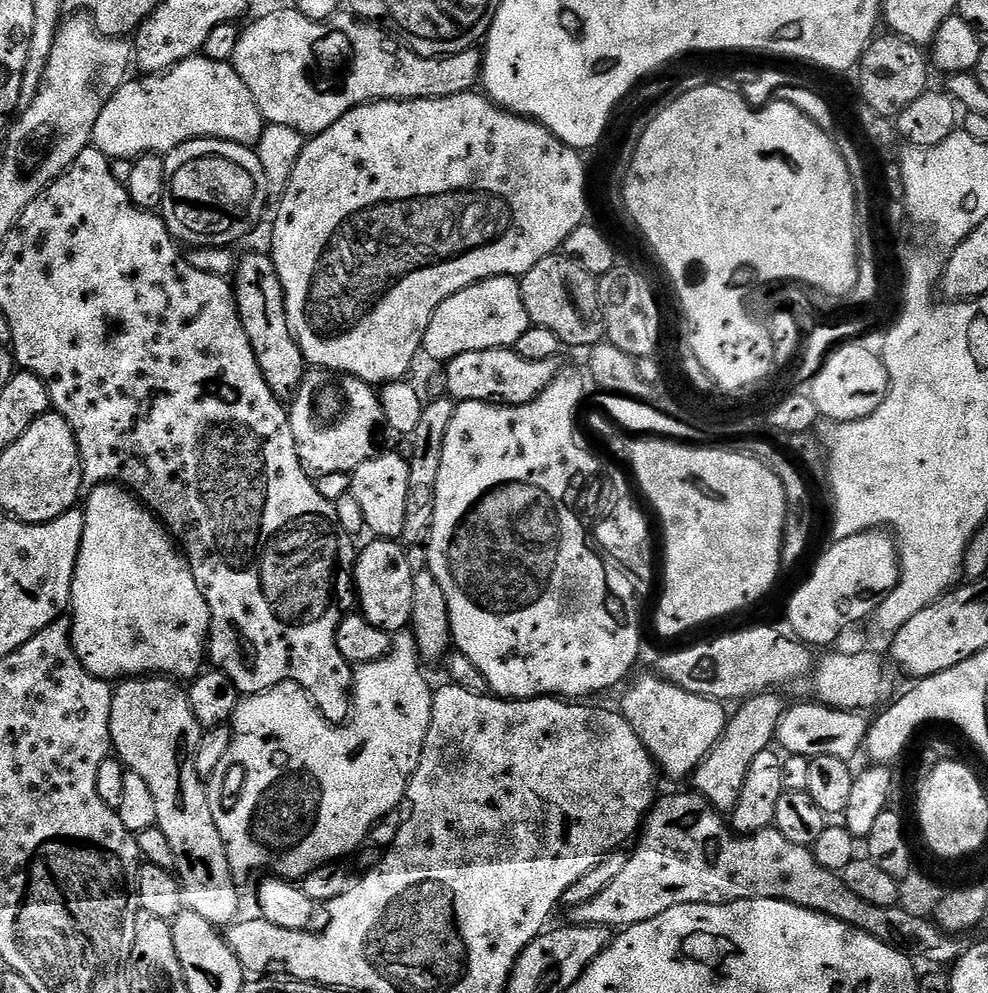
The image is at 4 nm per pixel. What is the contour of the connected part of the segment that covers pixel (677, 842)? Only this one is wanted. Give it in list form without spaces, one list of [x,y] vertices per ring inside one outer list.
[[[687,790],[688,792],[680,792],[677,796],[661,795],[656,803],[652,806],[652,811],[648,813],[643,825],[642,831],[639,833],[638,839],[635,841],[636,849],[625,859],[622,866],[622,874],[618,874],[618,878],[614,878],[614,882],[610,886],[606,886],[606,890],[602,890],[602,894],[598,894],[596,898],[590,898],[588,902],[582,906],[571,909],[570,920],[573,924],[593,924],[594,926],[604,926],[613,930],[623,930],[629,928],[632,924],[638,922],[646,922],[650,918],[654,918],[658,914],[666,914],[666,910],[670,910],[679,904],[729,904],[735,900],[785,900],[791,904],[797,904],[803,908],[809,908],[815,912],[825,912],[827,916],[832,916],[835,920],[841,920],[843,924],[850,928],[857,928],[859,932],[869,932],[874,938],[878,938],[882,942],[886,942],[890,947],[897,948],[899,952],[907,954],[909,957],[915,958],[917,961],[929,960],[930,963],[936,964],[932,966],[944,966],[940,964],[955,965],[956,961],[964,955],[965,945],[960,945],[955,935],[945,932],[935,919],[924,919],[908,914],[901,906],[894,908],[883,908],[882,906],[870,906],[870,902],[862,902],[862,898],[858,898],[858,894],[854,894],[854,890],[850,890],[850,886],[846,886],[843,879],[837,873],[826,870],[812,853],[811,848],[803,848],[794,842],[790,842],[786,838],[782,838],[782,834],[775,830],[767,832],[756,832],[753,836],[741,836],[732,831],[729,821],[725,819],[721,813],[716,811],[716,807],[710,803],[708,799],[701,796],[695,790]]]

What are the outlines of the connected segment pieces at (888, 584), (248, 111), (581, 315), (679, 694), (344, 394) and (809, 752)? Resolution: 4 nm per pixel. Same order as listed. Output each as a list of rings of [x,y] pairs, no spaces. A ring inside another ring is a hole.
[[[887,531],[859,532],[845,540],[836,540],[821,554],[808,581],[789,598],[788,624],[805,645],[835,645],[843,628],[859,625],[859,620],[867,616],[869,619],[899,581],[898,545]]]
[[[197,54],[163,74],[144,74],[139,78],[141,80],[132,78],[125,82],[106,106],[102,106],[102,114],[98,114],[98,122],[94,122],[92,144],[102,154],[112,160],[128,162],[145,152],[173,152],[187,140],[228,140],[231,144],[256,146],[270,192],[288,184],[306,138],[286,126],[266,126],[264,115],[258,110],[250,90],[246,90],[246,82],[238,78],[231,66]]]
[[[563,254],[542,258],[542,262],[538,262],[538,266],[534,266],[520,280],[520,289],[529,321],[535,327],[551,330],[560,339],[561,345],[568,347],[569,344],[572,348],[588,350],[605,339],[604,315],[600,309],[600,285],[597,277],[591,276],[577,260],[569,260]]]
[[[659,675],[644,676],[631,681],[632,689],[624,696],[622,711],[630,722],[634,734],[646,746],[657,769],[674,779],[691,777],[696,767],[708,757],[710,750],[724,733],[728,725],[725,705],[718,700],[708,700],[705,696],[690,694],[675,688]],[[636,680],[636,681],[635,681]]]
[[[309,367],[290,401],[288,421],[294,434],[298,458],[309,476],[355,472],[356,467],[377,455],[376,427],[384,424],[377,389],[342,372]]]
[[[796,704],[787,709],[776,728],[776,740],[785,753],[794,756],[829,756],[851,761],[852,756],[861,755],[868,739],[870,720],[863,711],[844,712],[840,708],[828,708],[825,704]]]

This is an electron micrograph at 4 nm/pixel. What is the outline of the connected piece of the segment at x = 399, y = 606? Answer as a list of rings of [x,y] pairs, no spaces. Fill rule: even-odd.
[[[372,538],[369,541],[361,552],[359,549],[354,560],[354,592],[360,595],[359,611],[383,632],[403,632],[412,623],[414,567],[403,552],[405,549],[395,539]]]

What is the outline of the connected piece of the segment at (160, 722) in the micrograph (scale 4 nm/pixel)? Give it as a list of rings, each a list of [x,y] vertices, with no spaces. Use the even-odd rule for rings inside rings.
[[[153,674],[151,676],[141,676],[139,678],[128,678],[123,682],[115,685],[112,694],[112,709],[110,710],[110,738],[112,739],[112,747],[115,755],[127,771],[138,774],[150,786],[150,794],[154,794],[154,806],[158,809],[158,818],[156,819],[156,827],[162,830],[162,834],[166,834],[167,840],[170,842],[170,850],[174,850],[174,862],[176,863],[174,872],[180,881],[181,889],[184,893],[184,904],[191,911],[202,914],[202,918],[206,918],[206,922],[217,926],[227,926],[241,915],[240,912],[240,892],[236,889],[237,881],[232,875],[232,867],[228,861],[228,855],[224,849],[222,842],[222,834],[218,834],[218,826],[214,822],[214,814],[212,813],[212,796],[210,792],[204,789],[206,784],[205,777],[198,774],[196,769],[196,751],[198,750],[198,742],[202,735],[202,727],[191,710],[191,704],[188,701],[188,693],[182,687],[179,688],[175,679]]]

